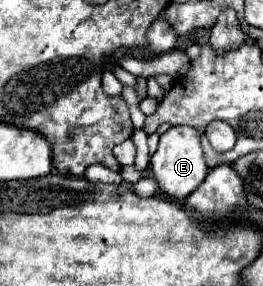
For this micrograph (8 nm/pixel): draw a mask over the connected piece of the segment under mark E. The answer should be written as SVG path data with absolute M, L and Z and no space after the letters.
M171 127L167 133L163 133L159 139L159 149L151 155L151 171L161 193L177 201L183 201L193 189L197 189L197 185L201 185L207 175L207 165L197 131L193 127Z

